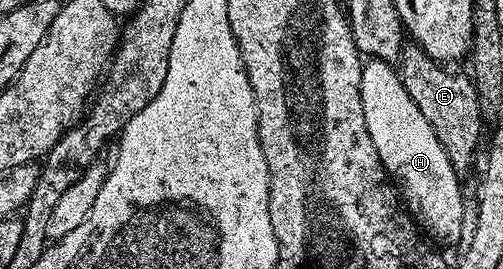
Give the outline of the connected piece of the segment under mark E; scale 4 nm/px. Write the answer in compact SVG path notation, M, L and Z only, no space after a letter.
M408 42L402 53L399 54L397 64L399 79L405 85L405 93L413 97L417 109L429 125L433 125L433 133L437 133L437 141L445 149L449 161L455 166L455 172L461 177L475 163L475 154L479 151L479 134L485 128L485 120L481 113L481 105L477 101L477 89L470 76L459 69L438 63L425 49Z

